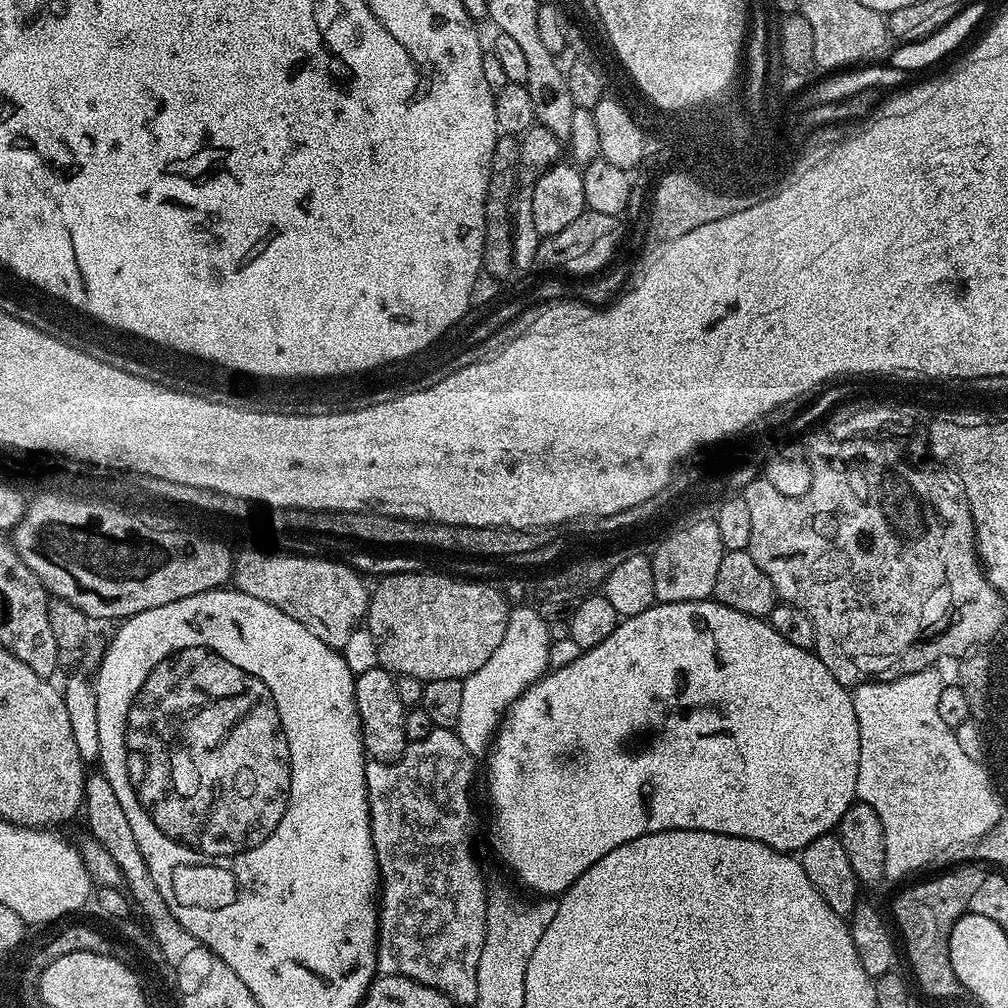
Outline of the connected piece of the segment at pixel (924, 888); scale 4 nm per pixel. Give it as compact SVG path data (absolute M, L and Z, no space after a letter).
M931 878L925 884L916 884L908 888L892 904L892 912L896 915L896 924L900 927L899 939L902 941L902 952L908 955L908 964L912 967L911 979L928 996L936 1000L948 1000L951 996L961 995L962 989L954 974L954 966L950 966L950 954L944 950L940 922L936 922L936 892L942 892L942 884Z

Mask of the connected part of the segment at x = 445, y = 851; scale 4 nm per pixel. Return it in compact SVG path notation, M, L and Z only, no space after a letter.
M433 728L429 737L422 742L408 744L400 760L387 764L381 760L369 759L364 766L366 790L368 791L368 813L372 823L372 845L376 855L378 873L378 943L376 962L379 971L386 976L404 976L426 988L433 988L444 996L449 996L457 1006L475 1005L478 994L478 958L482 958L482 946L488 929L489 893L484 893L484 872L476 861L472 849L472 783L476 780L477 761L462 746L455 731L451 728Z

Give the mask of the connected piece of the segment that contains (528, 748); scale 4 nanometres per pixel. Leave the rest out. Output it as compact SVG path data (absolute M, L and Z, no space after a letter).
M715 598L707 600L695 600L694 602L682 602L678 604L652 605L638 616L629 616L621 619L616 625L614 634L594 648L584 650L574 663L564 666L562 669L551 669L540 681L532 684L518 699L514 701L510 711L503 717L502 723L492 741L492 747L487 753L488 760L488 804L492 807L492 821L488 824L488 836L492 839L492 848L500 852L502 859L508 863L508 868L529 888L532 892L541 892L544 898L556 898L568 891L570 885L578 879L594 862L598 862L610 850L622 846L626 842L634 842L634 838L642 838L646 834L658 834L670 830L698 830L699 832L713 832L714 834L726 834L746 838L754 842L762 842L779 852L799 854L806 846L810 846L816 838L829 835L839 825L840 820L846 814L846 810L856 800L856 783L858 782L858 758L860 757L860 735L858 734L858 714L854 714L854 702L852 692L839 684L826 670L826 666L820 662L815 651L799 649L772 628L769 621L764 618L747 616L744 613L720 604Z

